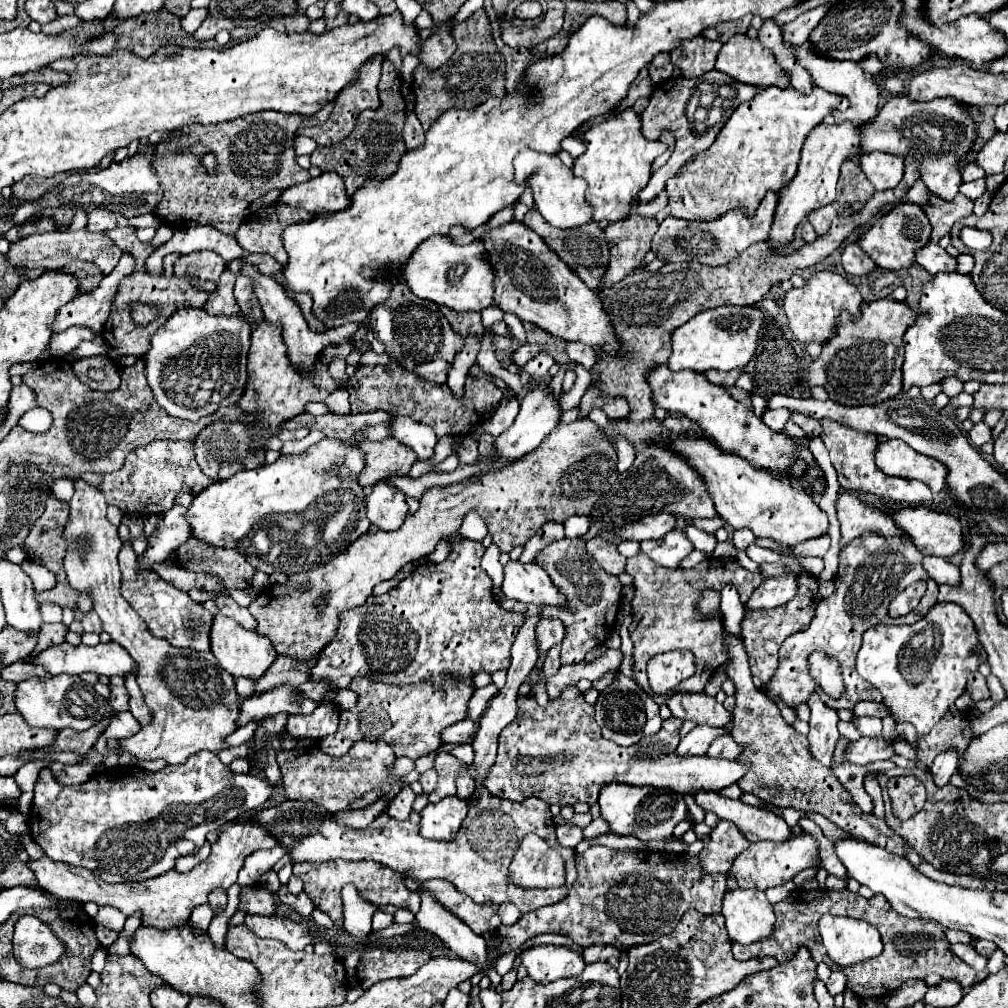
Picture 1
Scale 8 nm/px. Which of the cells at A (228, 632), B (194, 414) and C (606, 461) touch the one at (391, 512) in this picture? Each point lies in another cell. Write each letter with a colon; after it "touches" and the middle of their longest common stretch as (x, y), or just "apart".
A: apart
B: apart
C: touches (397, 528)

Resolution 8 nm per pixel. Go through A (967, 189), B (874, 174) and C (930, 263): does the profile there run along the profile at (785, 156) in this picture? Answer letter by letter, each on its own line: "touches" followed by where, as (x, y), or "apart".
A: apart
B: apart
C: apart

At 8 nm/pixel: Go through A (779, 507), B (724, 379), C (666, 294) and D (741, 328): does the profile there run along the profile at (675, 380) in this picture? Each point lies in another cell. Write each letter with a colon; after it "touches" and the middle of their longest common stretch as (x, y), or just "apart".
A: touches (734, 454)
B: touches (712, 382)
C: touches (649, 384)
D: touches (682, 369)

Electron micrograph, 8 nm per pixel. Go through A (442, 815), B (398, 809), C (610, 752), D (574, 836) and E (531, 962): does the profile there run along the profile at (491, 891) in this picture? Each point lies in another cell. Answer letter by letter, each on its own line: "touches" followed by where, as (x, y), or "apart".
A: touches (444, 839)
B: touches (395, 818)
C: touches (513, 800)
D: touches (558, 842)
E: apart

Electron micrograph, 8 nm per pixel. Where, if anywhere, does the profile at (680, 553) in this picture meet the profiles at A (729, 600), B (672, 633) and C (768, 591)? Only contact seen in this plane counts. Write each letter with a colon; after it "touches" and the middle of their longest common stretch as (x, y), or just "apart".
A: apart
B: touches (657, 562)
C: apart

